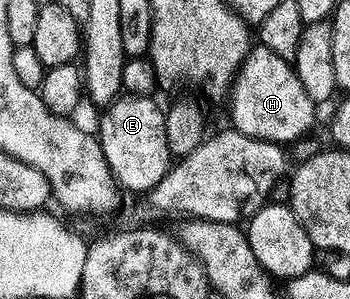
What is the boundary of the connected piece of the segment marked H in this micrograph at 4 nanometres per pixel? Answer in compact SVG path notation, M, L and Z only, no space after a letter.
M261 44L251 48L247 58L239 64L239 72L229 90L230 101L230 124L238 133L276 143L288 143L305 136L315 121L317 109L317 102L309 99L305 87L301 87L292 62L281 59L281 55L273 55L273 51Z

